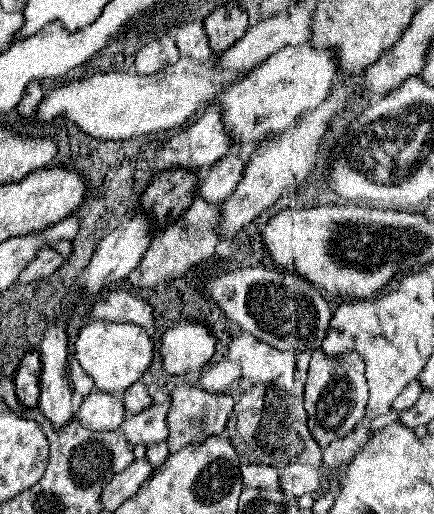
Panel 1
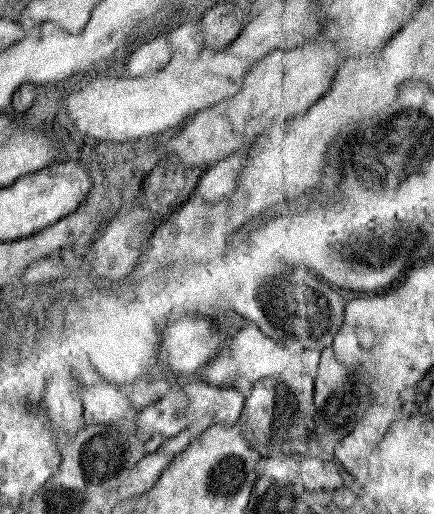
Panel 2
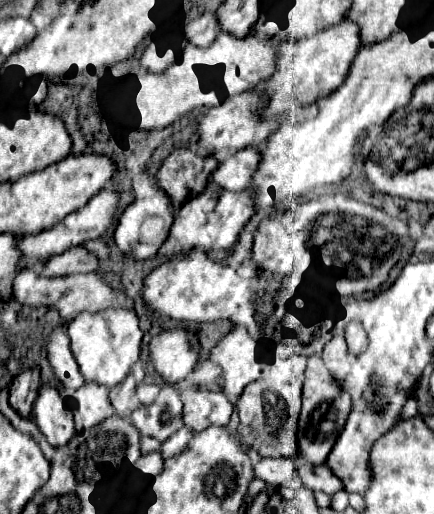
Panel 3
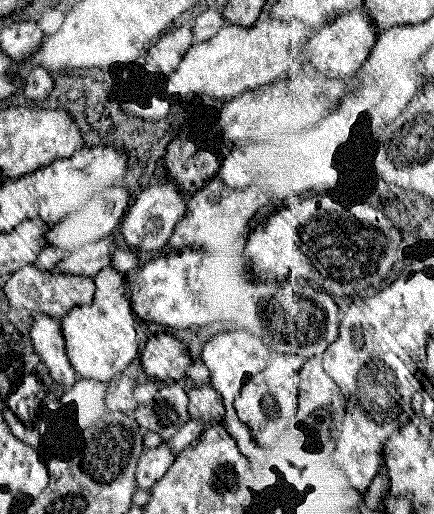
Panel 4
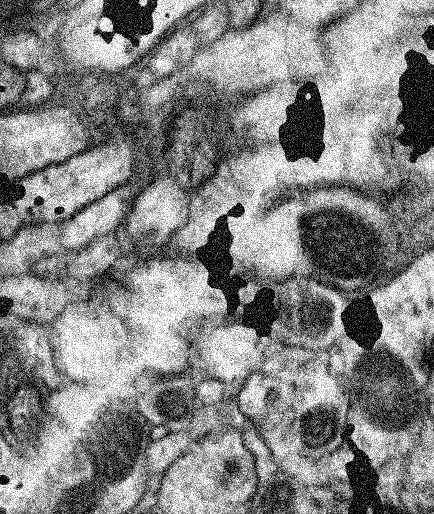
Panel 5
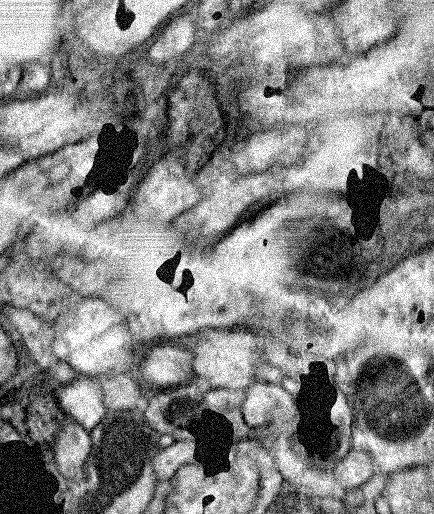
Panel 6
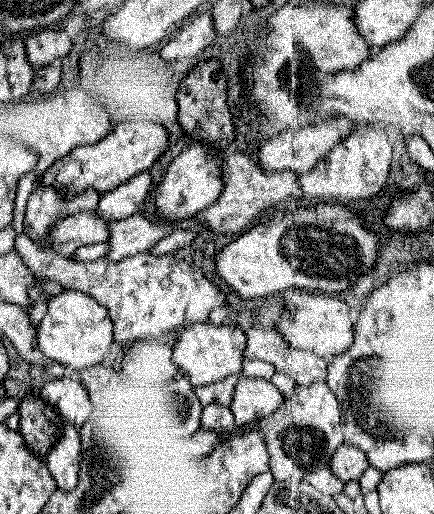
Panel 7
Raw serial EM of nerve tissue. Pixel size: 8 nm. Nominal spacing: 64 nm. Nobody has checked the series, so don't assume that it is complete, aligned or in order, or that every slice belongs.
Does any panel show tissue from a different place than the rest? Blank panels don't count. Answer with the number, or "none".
none

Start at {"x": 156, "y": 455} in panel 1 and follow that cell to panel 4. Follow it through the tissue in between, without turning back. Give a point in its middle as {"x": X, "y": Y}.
{"x": 192, "y": 429}

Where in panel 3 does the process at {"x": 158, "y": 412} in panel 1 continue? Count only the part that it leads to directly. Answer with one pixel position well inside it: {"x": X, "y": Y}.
{"x": 162, "y": 419}

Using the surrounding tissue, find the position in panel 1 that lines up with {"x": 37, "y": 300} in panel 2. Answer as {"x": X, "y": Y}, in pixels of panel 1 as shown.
{"x": 47, "y": 295}

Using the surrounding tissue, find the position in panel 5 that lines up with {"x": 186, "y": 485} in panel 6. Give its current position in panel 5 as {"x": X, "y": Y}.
{"x": 181, "y": 476}

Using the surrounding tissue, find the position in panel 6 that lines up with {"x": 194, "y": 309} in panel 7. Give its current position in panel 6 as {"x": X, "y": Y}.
{"x": 204, "y": 312}

